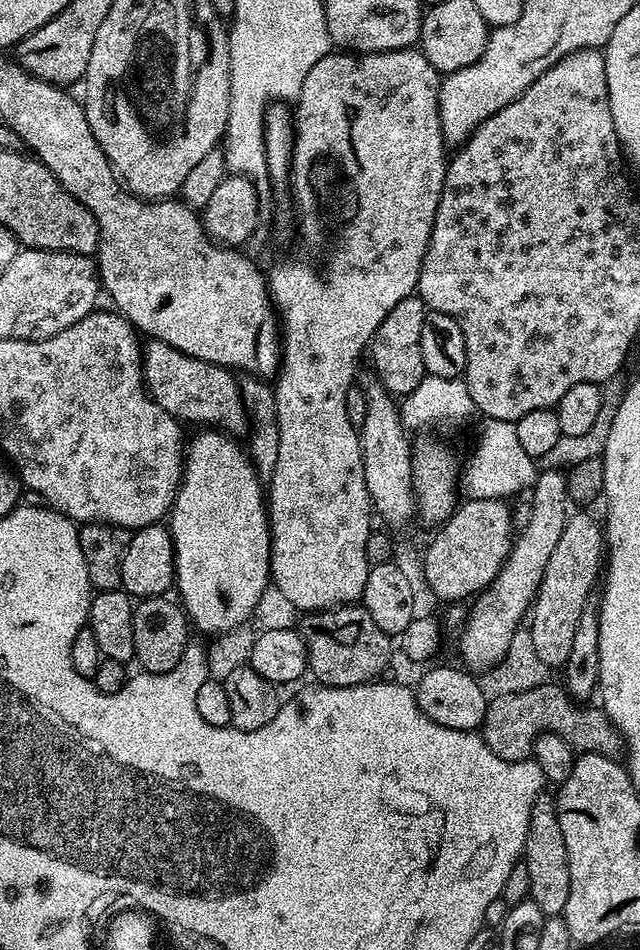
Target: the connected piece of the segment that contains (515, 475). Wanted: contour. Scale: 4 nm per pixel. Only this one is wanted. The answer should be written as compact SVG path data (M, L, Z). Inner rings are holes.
M488 420L485 428L481 430L480 437L476 440L476 449L472 452L472 457L462 464L462 492L470 500L499 500L516 496L519 492L527 493L532 485L536 483L538 475L537 461L518 443L515 423L507 420Z

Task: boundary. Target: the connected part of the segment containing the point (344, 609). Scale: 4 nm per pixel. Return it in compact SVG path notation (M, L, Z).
M359 603L342 604L339 608L325 608L323 612L309 612L299 617L298 631L304 639L304 645L308 651L308 672L313 676L316 684L329 684L331 688L345 688L346 686L358 686L375 681L384 672L388 659L394 650L393 637L388 636L370 618L368 611Z

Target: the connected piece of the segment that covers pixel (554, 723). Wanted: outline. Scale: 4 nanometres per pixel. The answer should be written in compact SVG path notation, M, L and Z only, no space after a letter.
M549 682L524 693L504 693L489 699L480 735L491 752L506 762L526 760L532 755L536 739L544 732L553 732L566 738L566 742L570 742L577 753L619 757L622 752L622 737L604 713L603 707L588 708L592 706L573 700L567 688L556 684Z

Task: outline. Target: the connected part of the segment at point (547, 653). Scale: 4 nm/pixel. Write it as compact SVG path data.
M576 510L569 515L566 530L562 530L562 538L558 538L558 546L554 546L550 562L546 562L546 574L536 592L536 602L530 609L534 650L552 670L559 669L566 658L570 658L570 645L578 618L582 618L582 610L594 594L595 588L592 587L595 584L597 587L606 560L605 529L601 521L599 524L594 517L584 512L587 511Z

